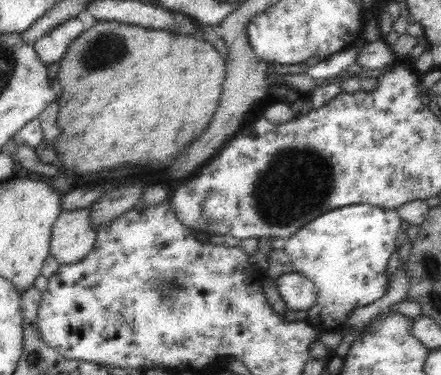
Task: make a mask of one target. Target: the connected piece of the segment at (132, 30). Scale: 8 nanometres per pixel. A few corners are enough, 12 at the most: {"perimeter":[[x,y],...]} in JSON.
{"perimeter":[[99,21],[56,81],[81,179],[168,166],[226,77],[206,40]]}

